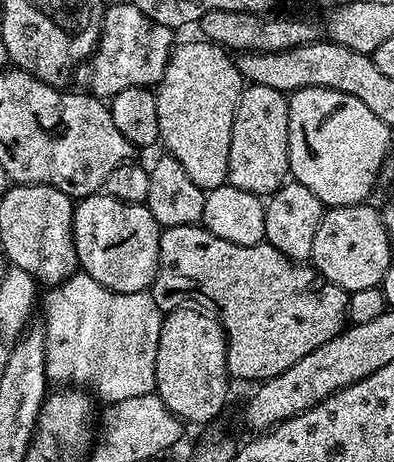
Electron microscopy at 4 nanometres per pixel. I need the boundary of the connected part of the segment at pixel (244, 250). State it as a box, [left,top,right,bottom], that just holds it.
[149,224,349,383]

